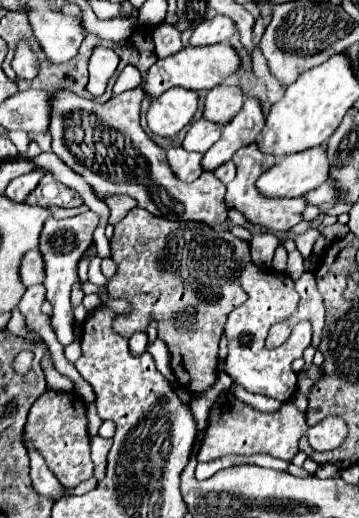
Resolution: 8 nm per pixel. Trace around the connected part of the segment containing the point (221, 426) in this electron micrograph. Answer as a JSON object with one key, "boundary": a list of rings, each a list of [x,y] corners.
{"boundary":[[[232,392],[218,396],[216,404],[210,408],[210,424],[206,428],[198,462],[212,462],[222,456],[252,456],[252,454],[270,454],[274,458],[292,460],[298,452],[298,440],[308,434],[306,416],[292,401],[282,403],[282,408],[274,414],[264,414],[252,406],[238,402]]]}

